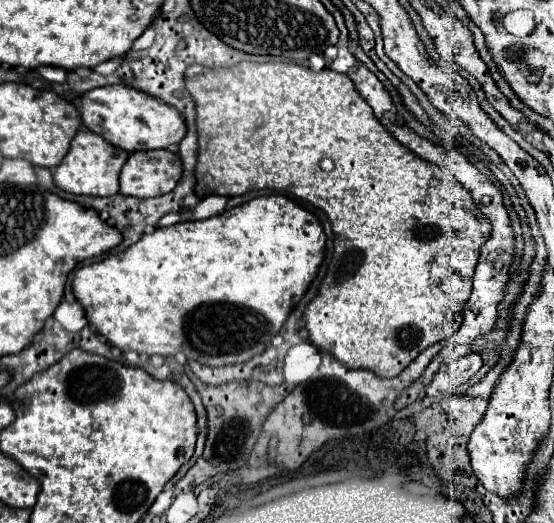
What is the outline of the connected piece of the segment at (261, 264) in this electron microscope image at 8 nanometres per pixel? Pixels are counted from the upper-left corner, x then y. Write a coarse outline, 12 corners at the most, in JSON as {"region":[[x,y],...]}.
{"region":[[282,194],[144,234],[74,296],[120,350],[272,346],[326,252]]}

